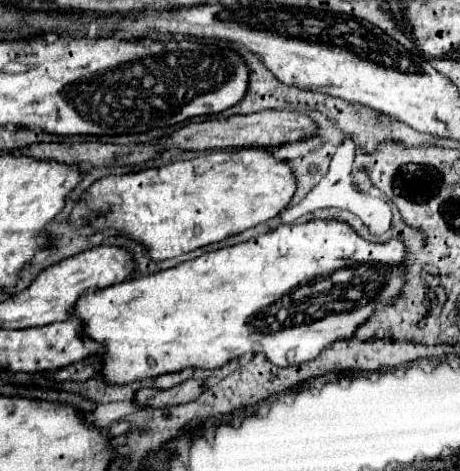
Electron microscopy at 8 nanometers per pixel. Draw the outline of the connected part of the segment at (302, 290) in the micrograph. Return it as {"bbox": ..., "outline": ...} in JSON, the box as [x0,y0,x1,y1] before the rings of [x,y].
{"bbox":[73,218,407,384],"outline":[[[313,218],[305,224],[291,224],[291,226],[281,224],[279,228],[271,230],[267,234],[261,234],[257,238],[251,238],[243,244],[213,250],[195,260],[181,262],[175,268],[169,268],[169,270],[163,270],[157,274],[149,274],[149,276],[141,276],[141,278],[131,278],[121,284],[113,284],[105,290],[95,290],[93,294],[81,296],[81,300],[77,302],[77,308],[75,308],[77,314],[73,318],[79,318],[85,324],[85,330],[89,332],[89,336],[93,340],[105,344],[105,350],[103,350],[105,364],[101,368],[101,380],[109,382],[109,384],[129,384],[129,382],[137,382],[137,380],[157,378],[161,374],[179,372],[183,368],[213,370],[213,368],[227,364],[229,360],[235,360],[235,358],[247,354],[247,352],[261,352],[277,366],[297,366],[297,364],[315,360],[325,348],[329,348],[335,342],[353,340],[355,330],[359,330],[371,318],[373,312],[377,312],[383,306],[393,306],[395,300],[403,296],[403,288],[407,282],[405,260],[407,260],[407,248],[401,238],[391,238],[387,242],[369,242],[363,236],[359,236],[347,222]]]}

